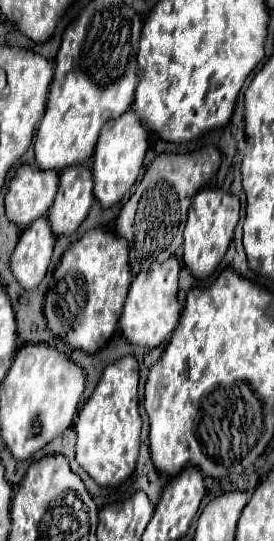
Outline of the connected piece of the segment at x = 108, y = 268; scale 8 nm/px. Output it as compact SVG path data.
M103 228L89 230L61 258L49 284L43 314L53 336L65 338L71 350L93 354L117 332L117 320L123 312L131 284L127 242Z

